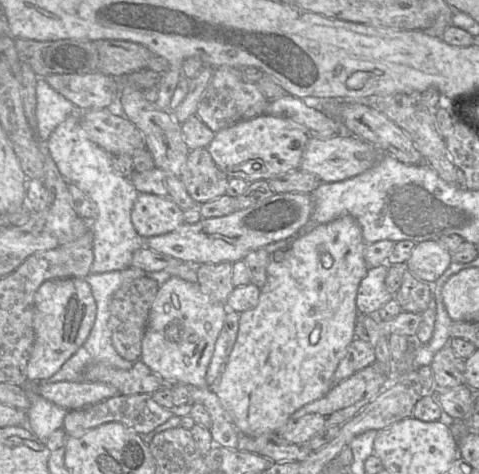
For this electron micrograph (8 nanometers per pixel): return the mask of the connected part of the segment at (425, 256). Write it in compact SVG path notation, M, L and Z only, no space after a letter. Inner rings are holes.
M438 240L417 243L406 261L407 270L427 283L436 281L451 264L451 252Z

